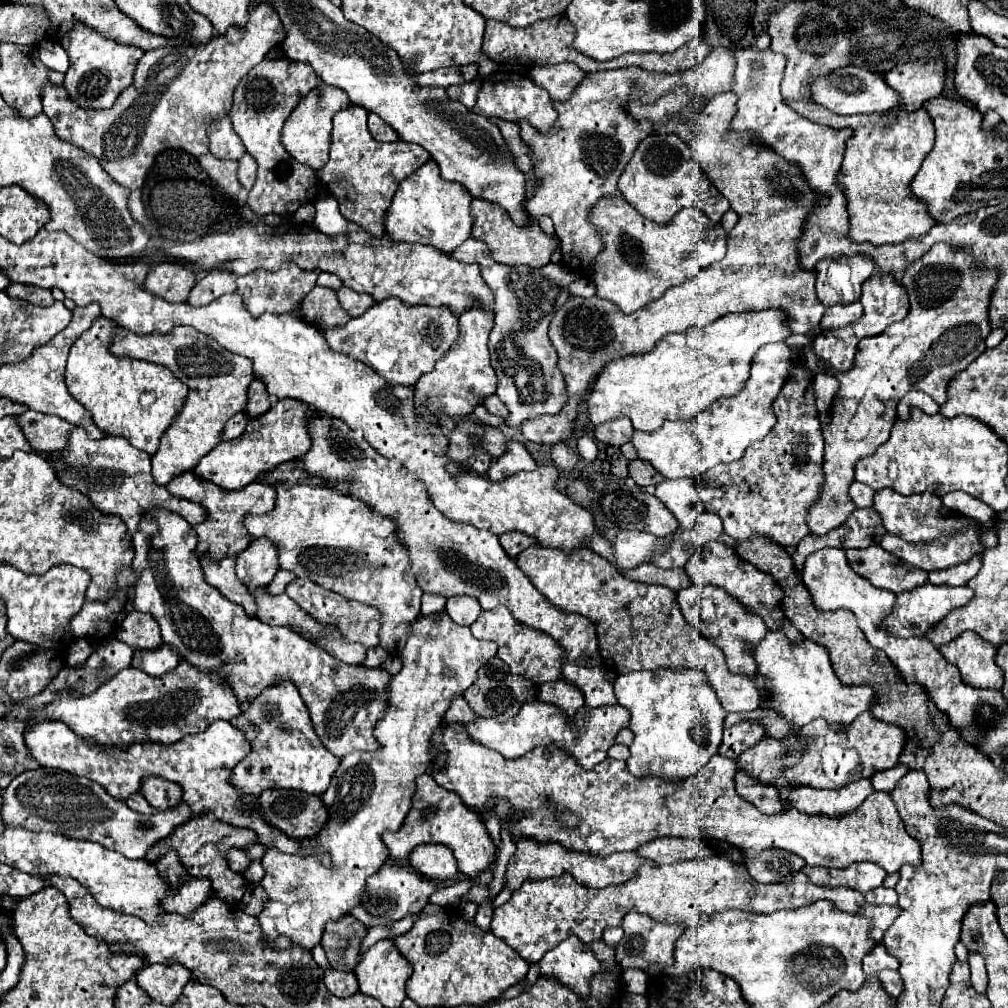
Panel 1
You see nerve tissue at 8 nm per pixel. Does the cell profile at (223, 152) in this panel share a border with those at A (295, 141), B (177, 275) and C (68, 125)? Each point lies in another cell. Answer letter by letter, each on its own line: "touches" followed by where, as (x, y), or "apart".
A: apart
B: apart
C: touches (208, 127)

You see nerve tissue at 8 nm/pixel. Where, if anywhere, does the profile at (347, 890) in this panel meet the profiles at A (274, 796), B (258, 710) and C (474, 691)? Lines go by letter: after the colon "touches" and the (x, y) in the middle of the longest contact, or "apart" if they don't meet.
A: touches (327, 820)
B: touches (331, 778)
C: touches (477, 674)

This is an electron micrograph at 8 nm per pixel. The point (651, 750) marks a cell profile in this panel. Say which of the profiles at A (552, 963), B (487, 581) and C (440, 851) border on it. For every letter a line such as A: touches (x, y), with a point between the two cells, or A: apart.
A: apart
B: touches (614, 692)
C: apart

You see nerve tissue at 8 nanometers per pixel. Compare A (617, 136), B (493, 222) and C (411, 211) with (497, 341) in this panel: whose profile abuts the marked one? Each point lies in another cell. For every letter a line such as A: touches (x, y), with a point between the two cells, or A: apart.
A: touches (568, 268)
B: touches (504, 263)
C: touches (460, 244)

